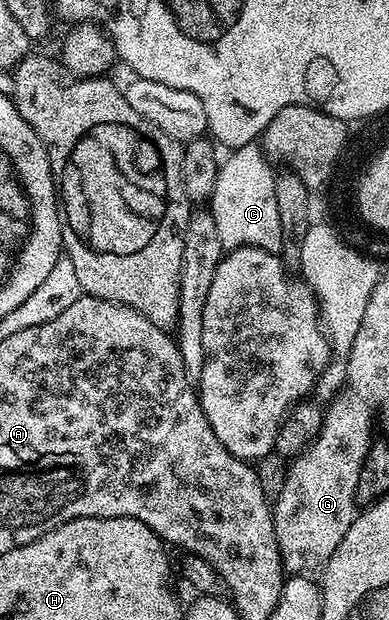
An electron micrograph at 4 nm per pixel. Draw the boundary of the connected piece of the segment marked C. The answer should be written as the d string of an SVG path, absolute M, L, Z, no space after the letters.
M256 143L233 148L227 155L219 164L213 193L208 200L208 209L214 217L224 249L258 247L273 253L281 252L286 240L281 233L275 196L276 173L271 162Z

